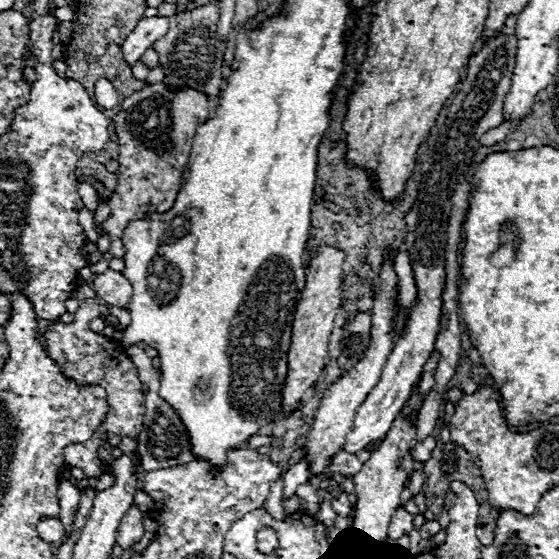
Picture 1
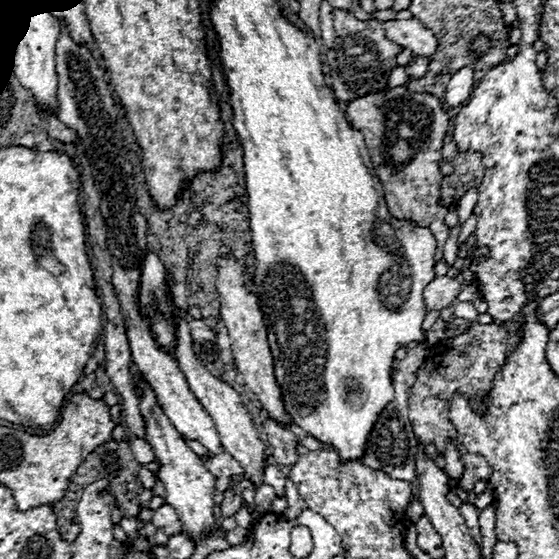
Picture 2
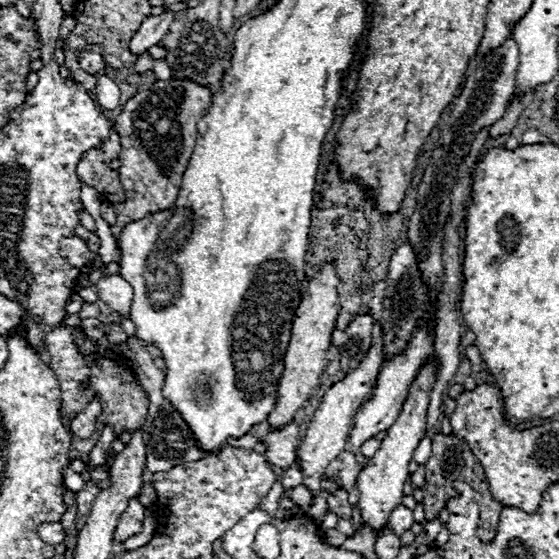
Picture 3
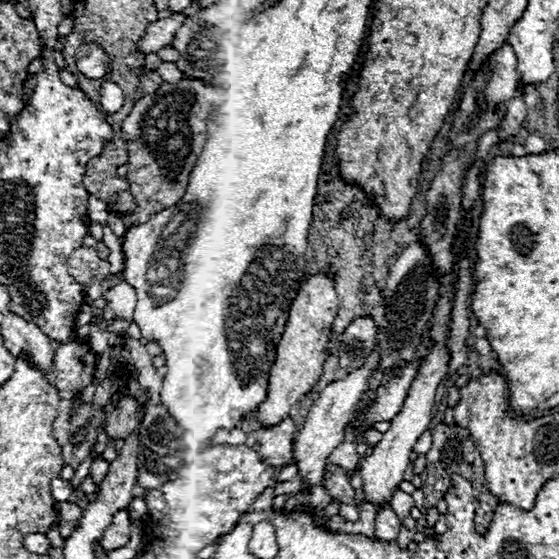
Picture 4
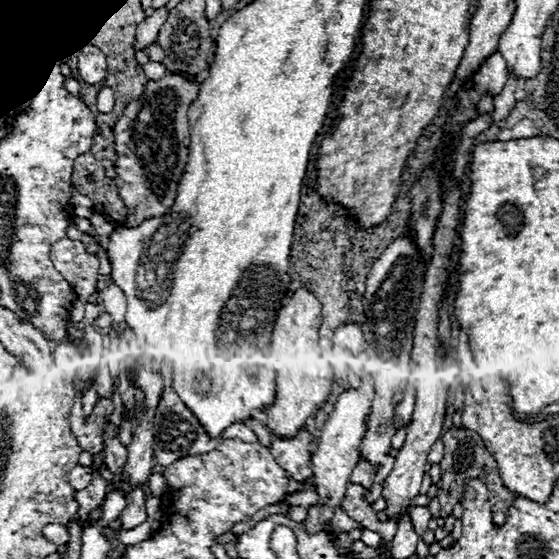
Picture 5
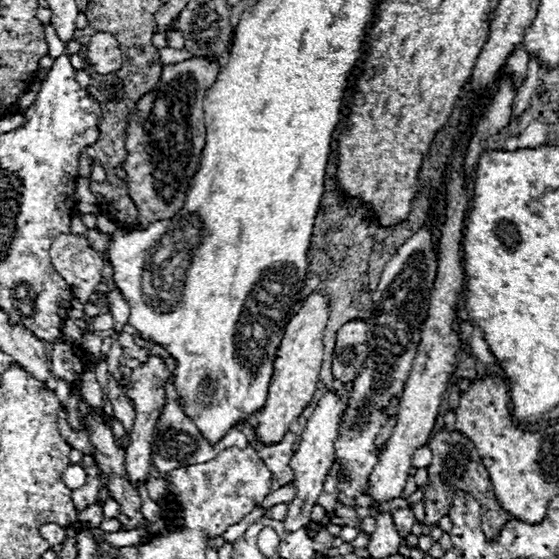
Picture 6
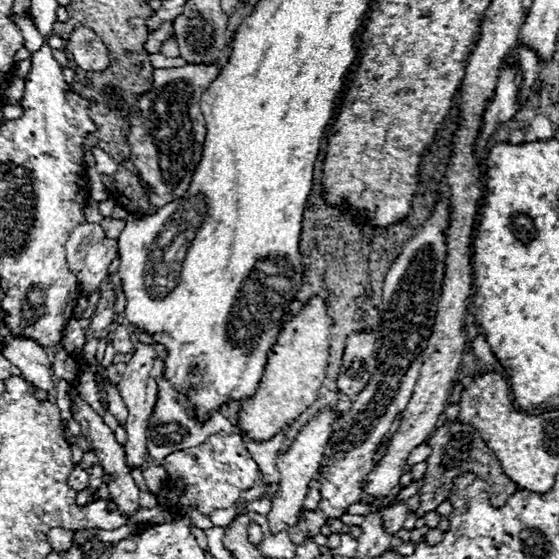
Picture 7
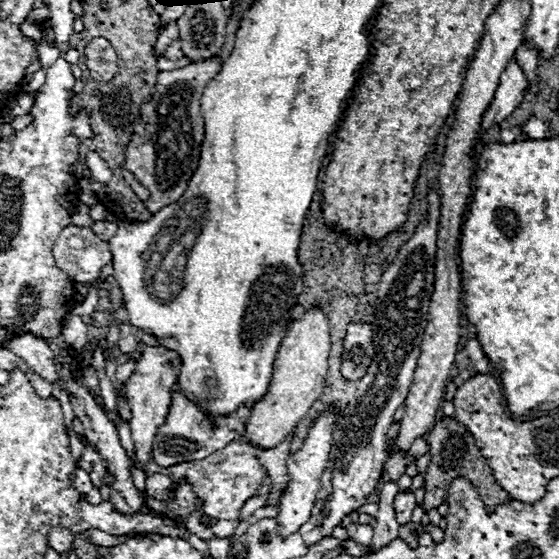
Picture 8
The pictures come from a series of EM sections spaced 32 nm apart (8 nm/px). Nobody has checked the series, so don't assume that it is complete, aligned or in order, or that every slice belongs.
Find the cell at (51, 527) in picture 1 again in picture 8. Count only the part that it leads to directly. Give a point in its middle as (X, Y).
(59, 538)

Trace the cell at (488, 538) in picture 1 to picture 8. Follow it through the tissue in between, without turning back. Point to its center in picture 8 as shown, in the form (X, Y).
(453, 451)

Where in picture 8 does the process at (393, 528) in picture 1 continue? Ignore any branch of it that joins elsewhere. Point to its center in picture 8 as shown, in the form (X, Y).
(405, 503)

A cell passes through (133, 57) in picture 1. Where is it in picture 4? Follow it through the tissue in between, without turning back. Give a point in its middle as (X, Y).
(160, 33)

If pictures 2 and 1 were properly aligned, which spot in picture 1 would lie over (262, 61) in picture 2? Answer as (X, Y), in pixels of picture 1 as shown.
(300, 57)

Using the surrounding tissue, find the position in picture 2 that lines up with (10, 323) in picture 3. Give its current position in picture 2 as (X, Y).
(543, 322)

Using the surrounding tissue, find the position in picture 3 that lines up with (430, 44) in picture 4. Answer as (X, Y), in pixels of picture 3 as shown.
(433, 42)

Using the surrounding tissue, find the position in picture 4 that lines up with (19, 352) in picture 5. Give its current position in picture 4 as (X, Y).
(22, 356)

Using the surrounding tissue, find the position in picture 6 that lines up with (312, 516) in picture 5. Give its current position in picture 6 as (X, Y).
(293, 512)

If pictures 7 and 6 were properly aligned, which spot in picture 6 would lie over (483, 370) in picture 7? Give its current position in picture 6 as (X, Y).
(483, 371)

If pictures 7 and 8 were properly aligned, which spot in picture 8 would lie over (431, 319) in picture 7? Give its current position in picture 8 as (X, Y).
(423, 314)

